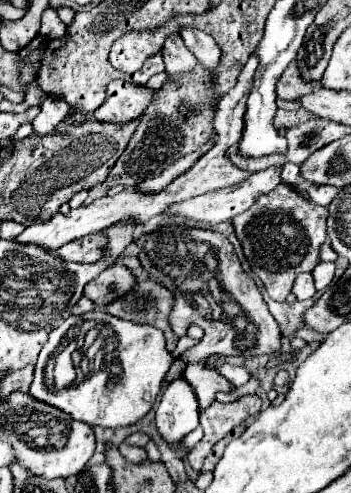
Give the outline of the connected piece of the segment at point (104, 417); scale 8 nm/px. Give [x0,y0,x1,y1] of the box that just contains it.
[29,311,173,427]

